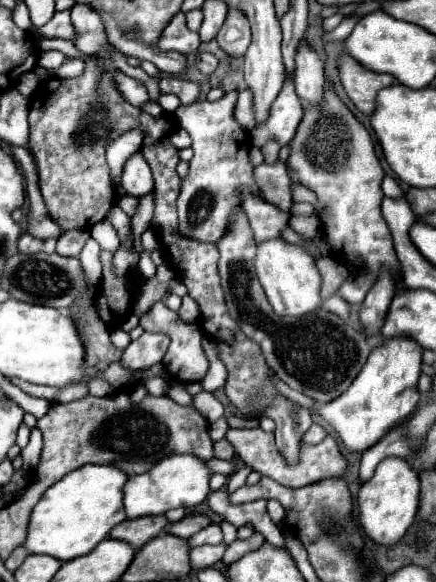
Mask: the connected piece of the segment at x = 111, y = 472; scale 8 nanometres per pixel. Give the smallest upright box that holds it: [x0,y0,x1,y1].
[23,465,127,563]

